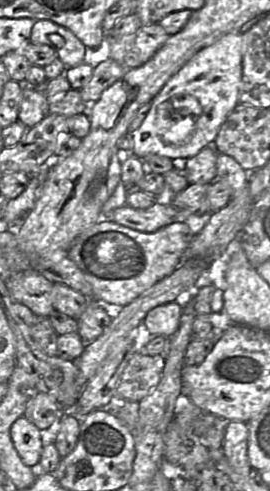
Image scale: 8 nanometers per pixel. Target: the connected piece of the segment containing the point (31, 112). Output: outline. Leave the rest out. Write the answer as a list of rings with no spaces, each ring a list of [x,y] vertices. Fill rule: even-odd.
[[[46,81],[35,87],[24,86],[18,120],[28,129],[38,124],[49,114],[49,101],[46,94]]]

